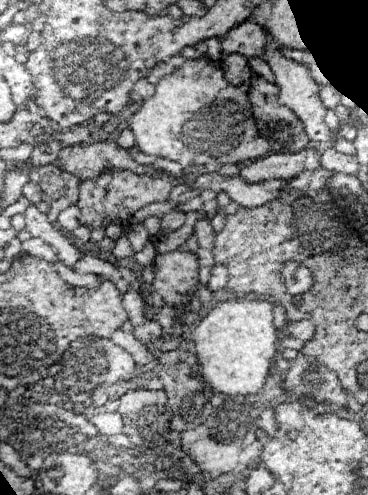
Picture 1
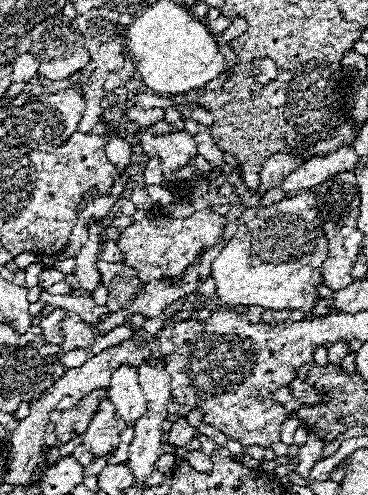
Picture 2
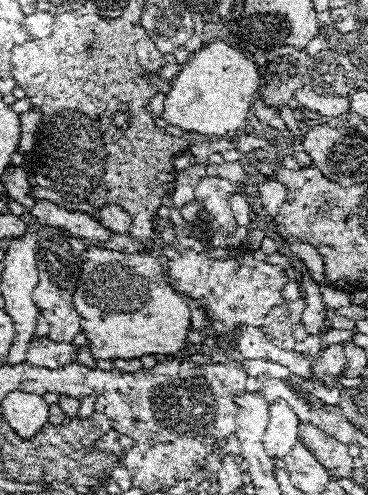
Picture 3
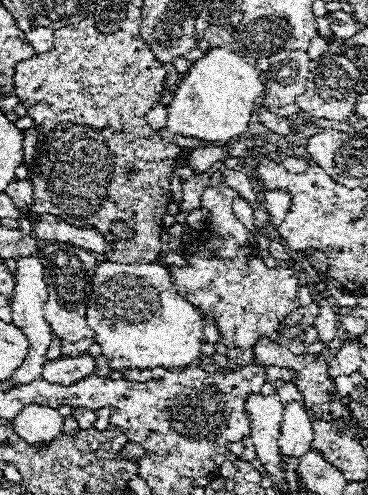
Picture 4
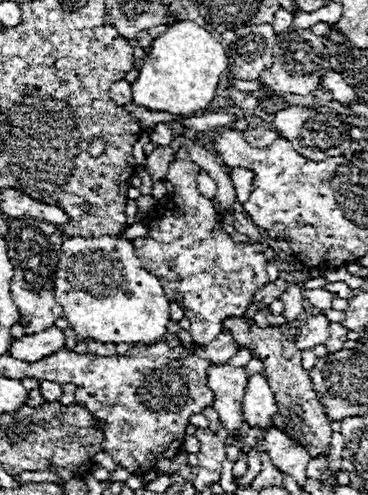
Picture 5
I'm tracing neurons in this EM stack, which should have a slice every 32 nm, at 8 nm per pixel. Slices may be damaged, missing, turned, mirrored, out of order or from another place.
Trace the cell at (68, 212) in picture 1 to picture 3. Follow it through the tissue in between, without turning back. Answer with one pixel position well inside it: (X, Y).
(293, 292)

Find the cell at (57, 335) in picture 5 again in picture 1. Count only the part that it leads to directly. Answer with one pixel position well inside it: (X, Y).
(244, 38)

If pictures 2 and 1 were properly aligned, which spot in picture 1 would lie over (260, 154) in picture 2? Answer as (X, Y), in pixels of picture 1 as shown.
(244, 213)

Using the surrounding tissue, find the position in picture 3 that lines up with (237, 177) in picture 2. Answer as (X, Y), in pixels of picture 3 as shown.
(157, 224)

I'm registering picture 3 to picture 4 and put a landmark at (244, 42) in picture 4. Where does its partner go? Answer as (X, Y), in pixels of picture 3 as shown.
(245, 36)

